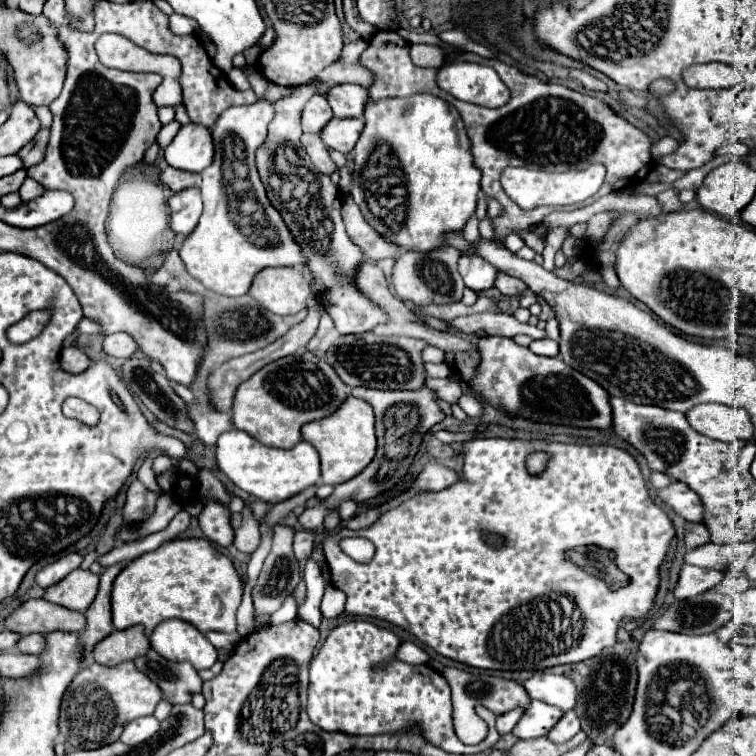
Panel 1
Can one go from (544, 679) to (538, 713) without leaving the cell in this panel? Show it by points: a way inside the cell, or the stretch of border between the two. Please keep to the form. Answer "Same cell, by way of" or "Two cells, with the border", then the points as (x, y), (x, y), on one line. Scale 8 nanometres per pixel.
Two cells, with the border (531, 700), (543, 701), (544, 703), (548, 703), (548, 705), (555, 705), (557, 708), (560, 708), (562, 709), (562, 711), (565, 712)

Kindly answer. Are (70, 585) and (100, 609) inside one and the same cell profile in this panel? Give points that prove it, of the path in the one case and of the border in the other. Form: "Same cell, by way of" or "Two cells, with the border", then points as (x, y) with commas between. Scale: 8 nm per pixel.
Two cells, with the border (85, 614), (85, 612), (88, 610), (88, 607), (90, 607), (90, 605), (94, 602), (94, 599), (96, 598), (99, 589), (100, 576)

